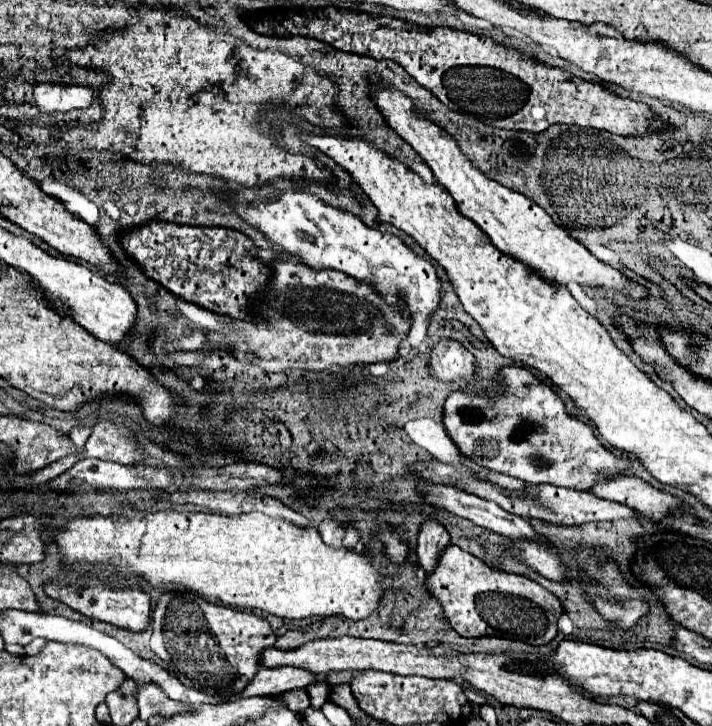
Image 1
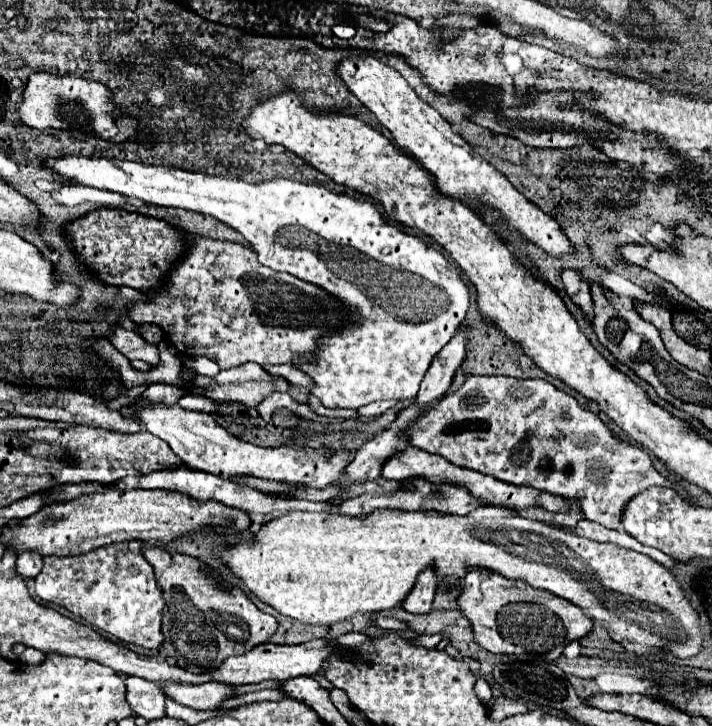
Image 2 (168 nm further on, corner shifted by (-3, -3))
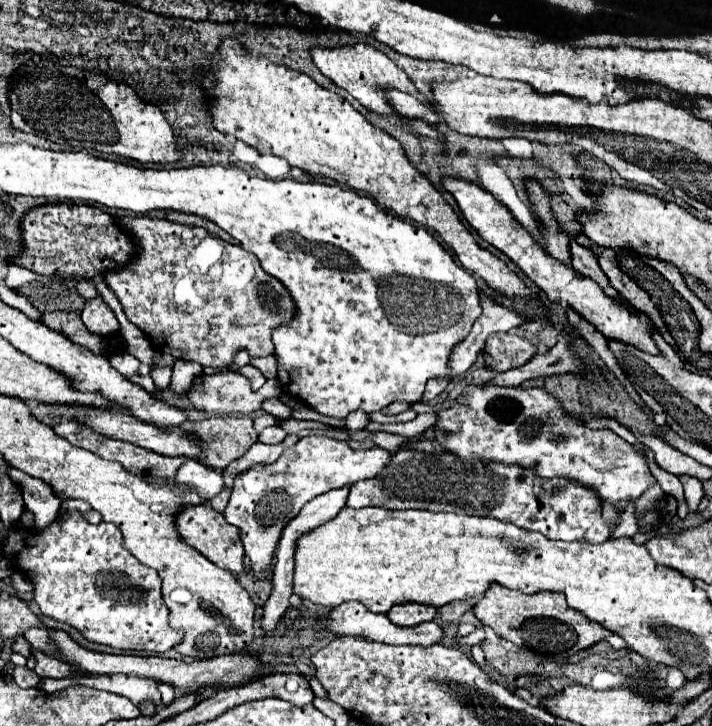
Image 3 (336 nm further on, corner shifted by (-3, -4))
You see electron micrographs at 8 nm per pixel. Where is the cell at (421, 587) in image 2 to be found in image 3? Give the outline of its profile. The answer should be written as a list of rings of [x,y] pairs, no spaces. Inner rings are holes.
[[[416,602],[396,604],[396,607],[392,607],[392,611],[388,611],[388,619],[404,627],[432,621],[434,615],[436,615],[434,607],[424,607],[424,604]]]

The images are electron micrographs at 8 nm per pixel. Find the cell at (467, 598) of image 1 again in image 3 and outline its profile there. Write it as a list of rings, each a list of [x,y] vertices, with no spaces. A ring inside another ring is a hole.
[[[492,583],[486,595],[474,605],[474,615],[482,625],[494,629],[502,639],[512,641],[518,649],[554,659],[568,659],[570,655],[610,635],[610,631],[600,627],[600,623],[592,623],[592,619],[570,609],[564,595],[556,595],[548,591],[536,595],[524,595],[500,587],[498,583]]]

